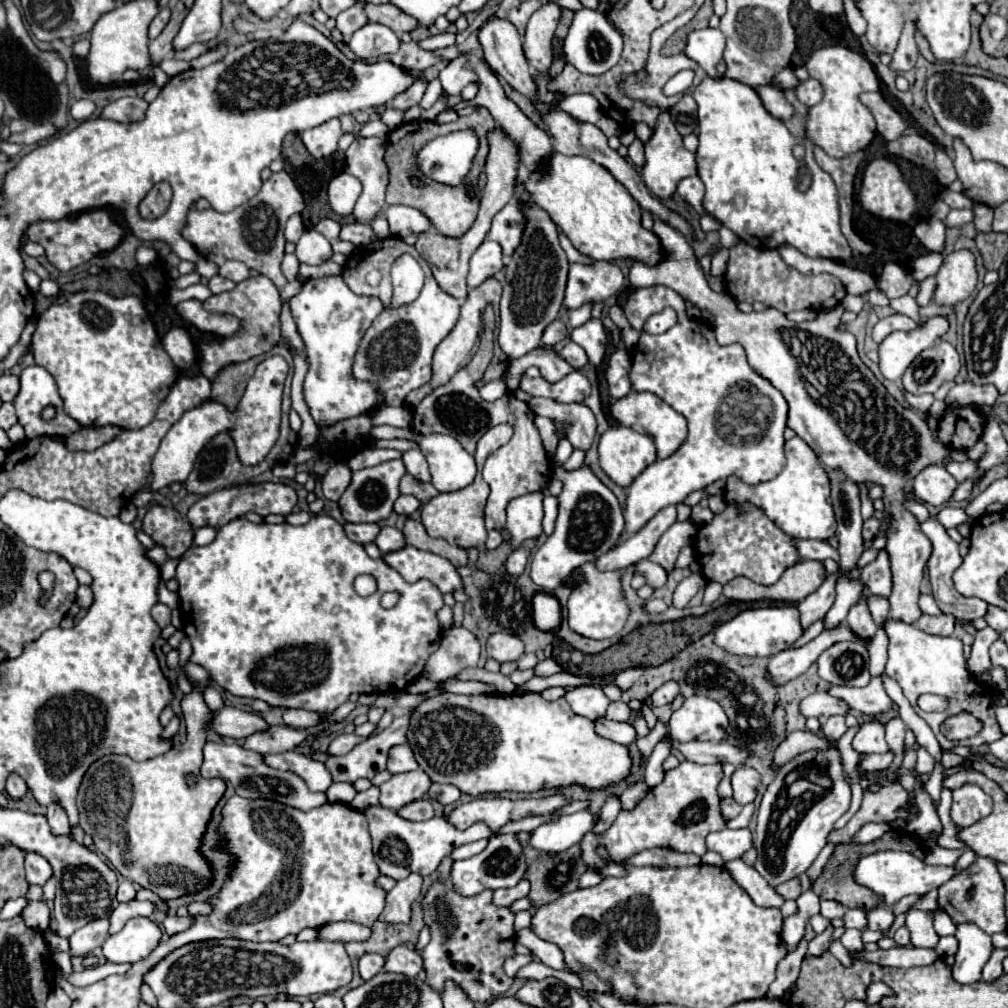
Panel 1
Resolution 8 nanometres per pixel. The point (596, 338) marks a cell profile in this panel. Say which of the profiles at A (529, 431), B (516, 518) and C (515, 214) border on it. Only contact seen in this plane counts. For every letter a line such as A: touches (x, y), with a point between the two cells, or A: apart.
A: apart
B: apart
C: apart

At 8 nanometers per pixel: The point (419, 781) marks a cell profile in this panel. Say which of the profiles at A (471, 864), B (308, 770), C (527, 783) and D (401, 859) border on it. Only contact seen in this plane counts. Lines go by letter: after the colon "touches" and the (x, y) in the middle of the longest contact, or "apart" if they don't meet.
A: apart
B: apart
C: touches (425, 773)
D: touches (387, 808)

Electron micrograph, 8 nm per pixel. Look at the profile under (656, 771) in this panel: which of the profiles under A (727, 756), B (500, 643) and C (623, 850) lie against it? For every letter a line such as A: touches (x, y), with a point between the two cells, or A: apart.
A: touches (669, 747)
B: apart
C: touches (659, 783)

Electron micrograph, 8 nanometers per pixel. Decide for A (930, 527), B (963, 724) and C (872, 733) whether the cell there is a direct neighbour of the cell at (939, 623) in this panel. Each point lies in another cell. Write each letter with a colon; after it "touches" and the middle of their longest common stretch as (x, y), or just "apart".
A: touches (950, 614)
B: apart
C: apart

